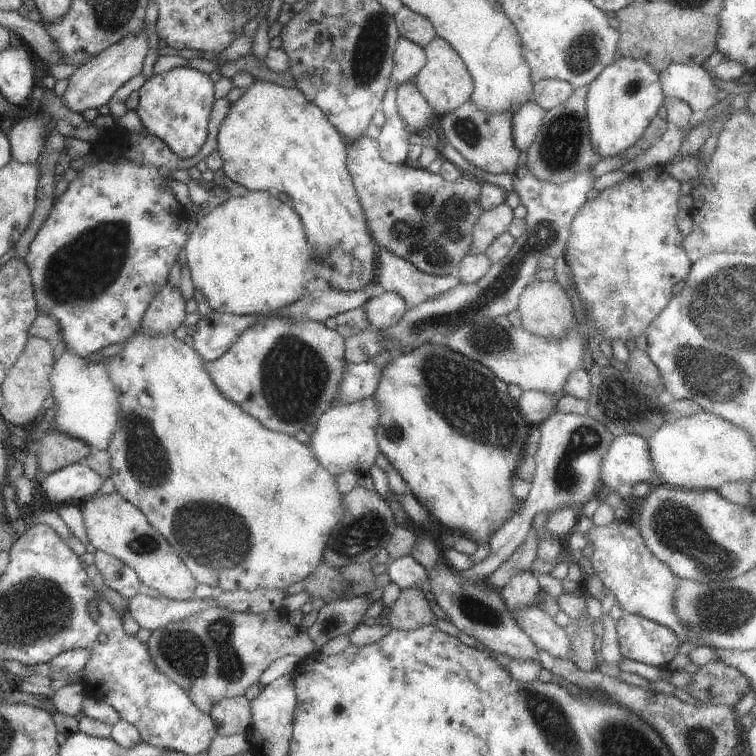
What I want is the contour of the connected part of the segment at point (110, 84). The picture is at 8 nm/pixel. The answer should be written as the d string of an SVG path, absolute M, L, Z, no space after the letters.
M143 26L143 29L139 29L135 34L126 34L120 41L114 42L93 56L91 60L86 60L68 77L67 87L61 96L63 104L77 114L89 108L97 109L102 104L107 104L119 86L141 71L147 48L149 48L147 34Z

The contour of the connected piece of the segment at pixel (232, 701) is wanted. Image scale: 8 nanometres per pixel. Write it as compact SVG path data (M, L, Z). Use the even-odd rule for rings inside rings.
M243 696L225 697L209 709L208 715L219 736L241 734L249 724L249 701Z

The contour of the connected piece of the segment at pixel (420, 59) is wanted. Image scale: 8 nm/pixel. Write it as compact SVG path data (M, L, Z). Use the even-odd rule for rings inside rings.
M399 37L392 52L390 78L398 85L411 81L416 72L425 64L424 47Z

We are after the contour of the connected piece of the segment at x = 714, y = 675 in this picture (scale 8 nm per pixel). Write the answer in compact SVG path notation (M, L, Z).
M712 660L697 666L697 670L691 674L691 681L682 690L689 696L699 700L703 705L725 705L734 708L737 701L750 690L748 680L736 668L727 666L719 660Z

